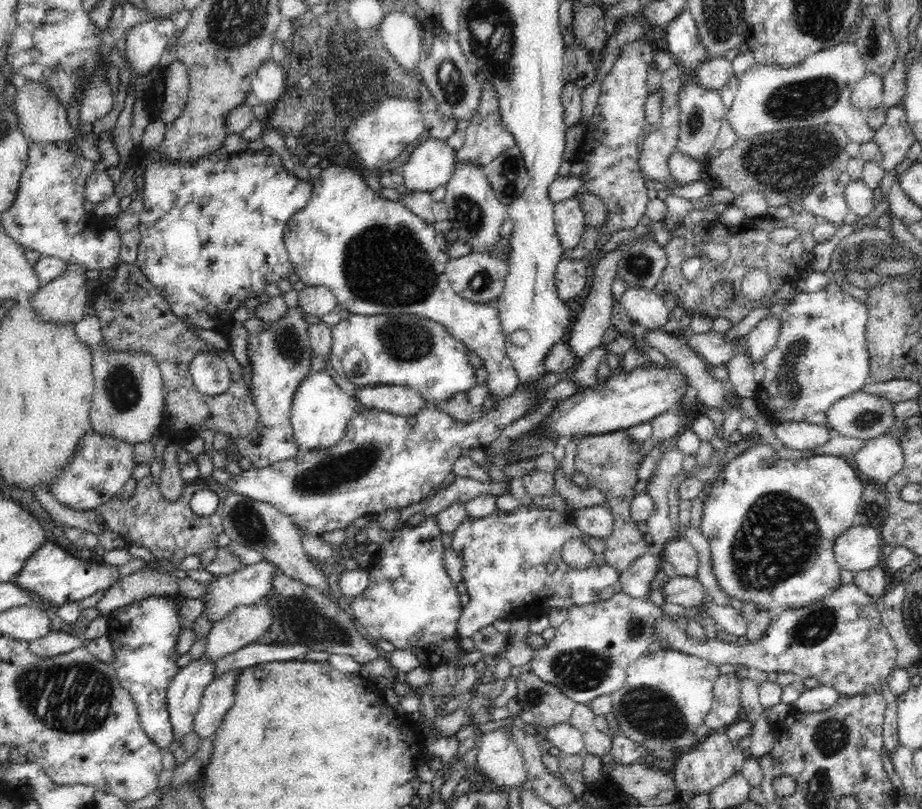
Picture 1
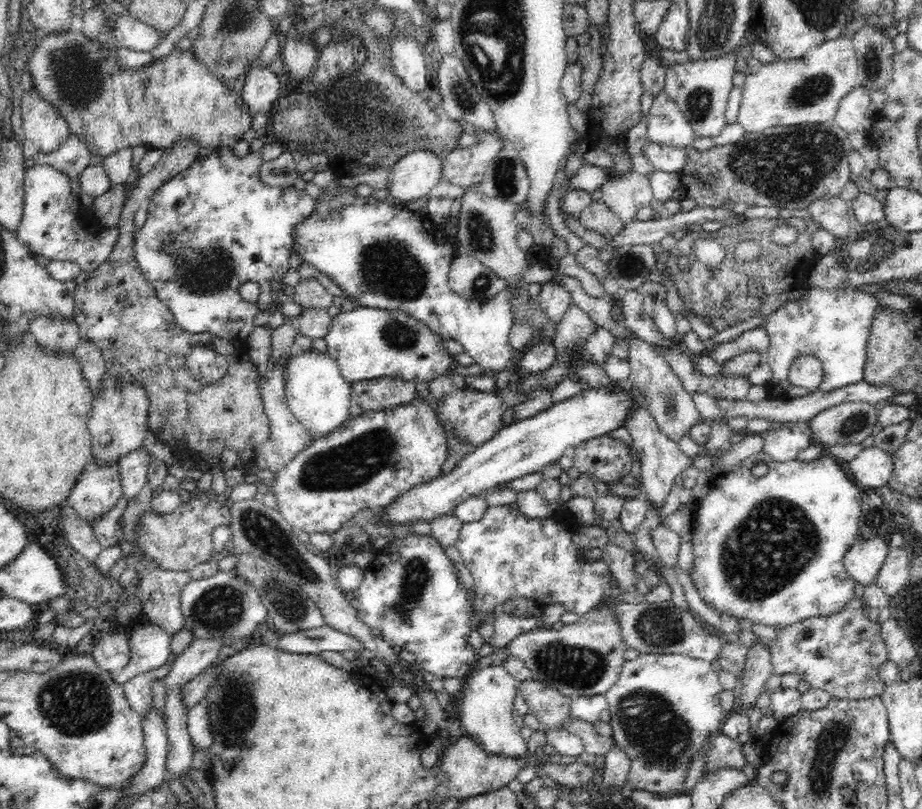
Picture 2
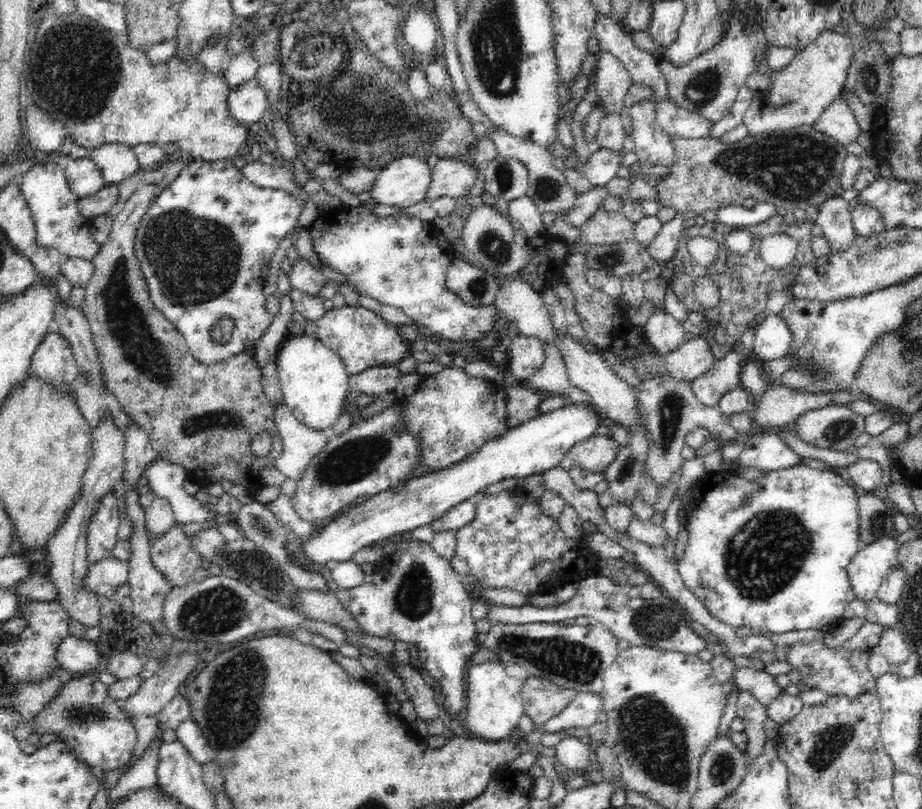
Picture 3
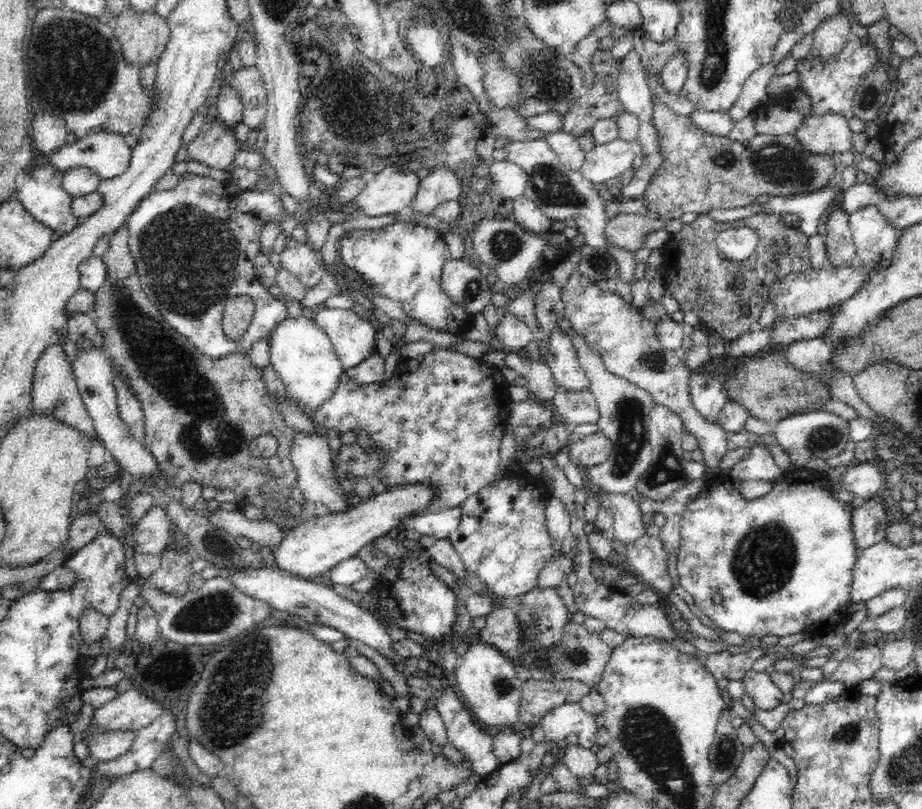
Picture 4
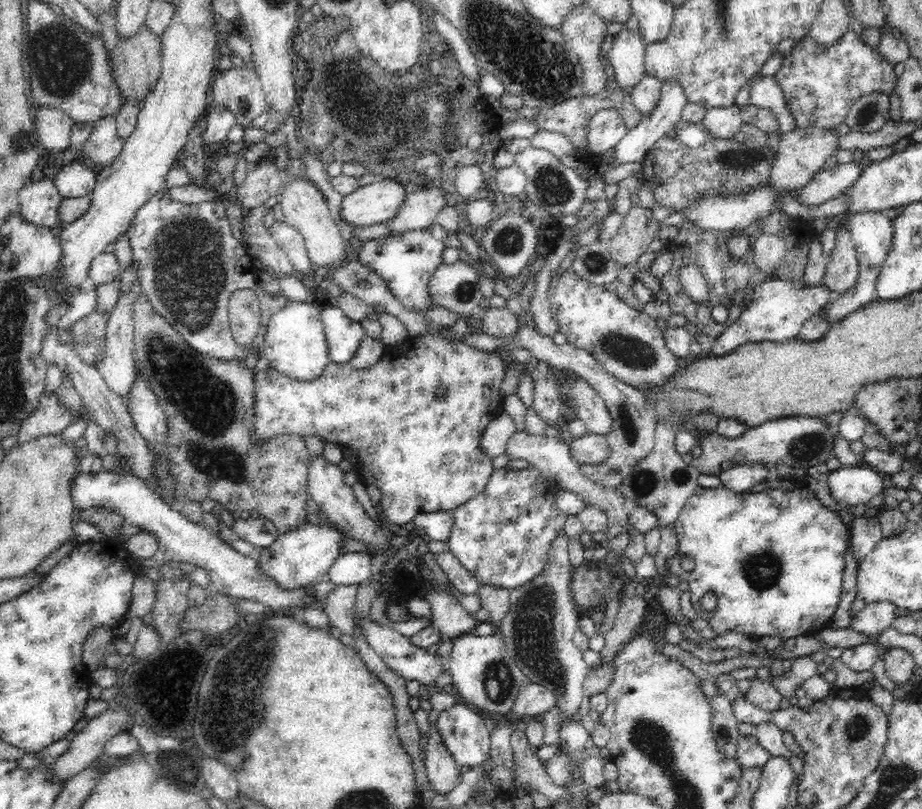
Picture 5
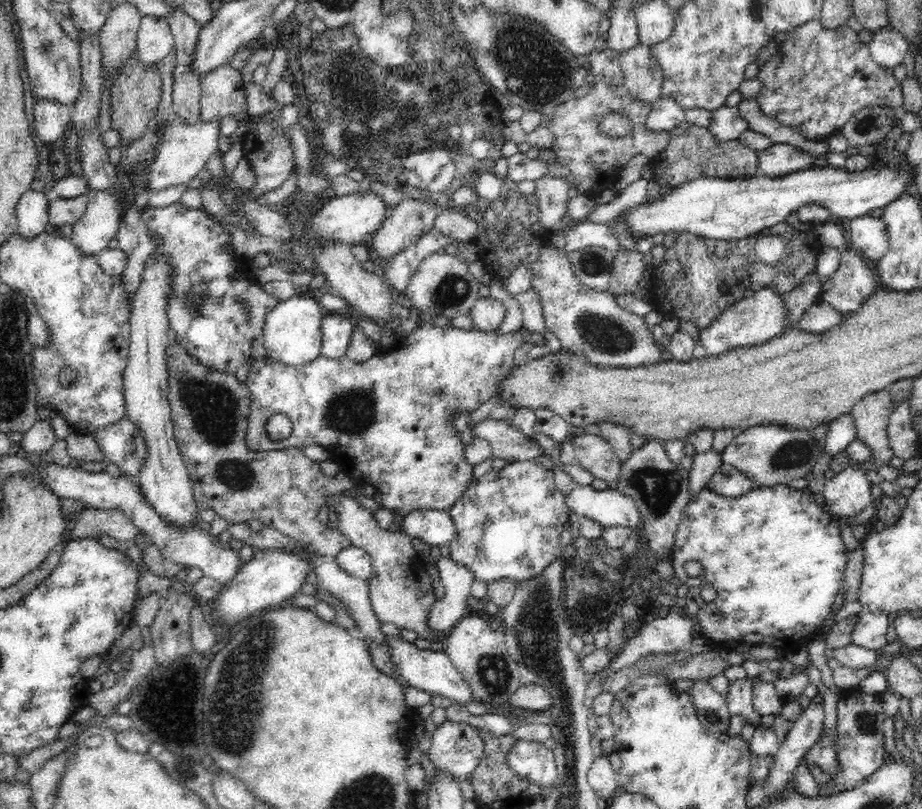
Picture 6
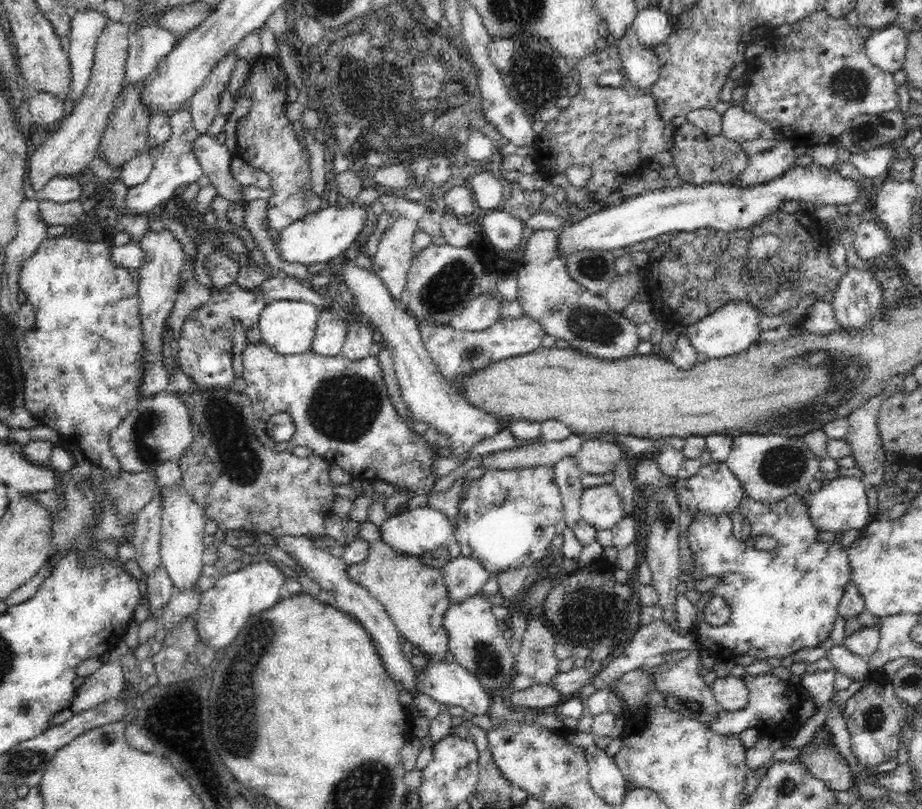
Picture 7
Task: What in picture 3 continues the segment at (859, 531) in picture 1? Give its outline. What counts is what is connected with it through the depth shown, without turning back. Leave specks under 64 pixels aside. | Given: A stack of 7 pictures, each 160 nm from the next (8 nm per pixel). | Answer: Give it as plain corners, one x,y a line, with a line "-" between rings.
879,538
859,549
846,566
855,599
866,604
875,600
882,580
894,566
901,566
894,538

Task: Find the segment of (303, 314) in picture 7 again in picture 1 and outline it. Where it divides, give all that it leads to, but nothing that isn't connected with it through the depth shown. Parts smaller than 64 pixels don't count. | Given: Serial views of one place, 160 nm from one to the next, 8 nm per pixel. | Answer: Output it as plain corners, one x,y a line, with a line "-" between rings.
312,370
310,376
297,388
296,393
290,418
291,436
294,438
295,446
298,447
298,455
306,455
310,451
328,452
345,438
346,425
356,414
354,398
345,394
326,371

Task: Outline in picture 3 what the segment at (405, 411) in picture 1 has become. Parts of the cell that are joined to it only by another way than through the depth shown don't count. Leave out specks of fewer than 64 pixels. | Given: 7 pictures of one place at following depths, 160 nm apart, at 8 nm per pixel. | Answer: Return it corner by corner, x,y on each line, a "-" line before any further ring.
372,367
362,374
349,376
349,392
373,396
375,401
384,392
394,391
401,375
398,368

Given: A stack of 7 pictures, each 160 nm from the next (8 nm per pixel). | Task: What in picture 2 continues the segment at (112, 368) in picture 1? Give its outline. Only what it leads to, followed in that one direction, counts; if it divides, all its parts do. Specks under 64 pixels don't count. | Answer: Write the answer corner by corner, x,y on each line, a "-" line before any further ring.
108,371
99,378
98,392
95,394
87,420
91,434
91,458
98,466
106,466
142,446
149,428
150,396
142,383
124,381

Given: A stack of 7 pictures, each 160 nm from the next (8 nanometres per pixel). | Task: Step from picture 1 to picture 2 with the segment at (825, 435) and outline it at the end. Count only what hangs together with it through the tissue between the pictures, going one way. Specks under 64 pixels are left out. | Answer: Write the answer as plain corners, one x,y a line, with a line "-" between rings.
784,423
762,434
763,451
776,461
793,461
798,453
812,444
812,431
808,424

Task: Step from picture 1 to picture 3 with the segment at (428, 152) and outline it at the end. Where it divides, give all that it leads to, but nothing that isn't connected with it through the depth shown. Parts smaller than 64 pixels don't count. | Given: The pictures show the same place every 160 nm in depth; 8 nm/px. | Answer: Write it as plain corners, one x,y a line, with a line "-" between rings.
412,156
392,160
390,164
386,164
386,168
382,168
382,174
378,176
377,183
370,192
369,203
373,206
384,204
384,206
397,206
403,209
425,200
432,182
431,170
432,162
428,162
428,160
420,160
420,158
412,158

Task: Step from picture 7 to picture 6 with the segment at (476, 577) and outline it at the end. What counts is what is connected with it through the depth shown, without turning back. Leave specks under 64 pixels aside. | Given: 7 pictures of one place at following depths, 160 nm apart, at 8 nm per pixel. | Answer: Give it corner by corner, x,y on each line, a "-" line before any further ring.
450,557
436,561
439,576
446,593
430,611
428,627
441,636
446,635
466,614
468,599
471,598
474,573

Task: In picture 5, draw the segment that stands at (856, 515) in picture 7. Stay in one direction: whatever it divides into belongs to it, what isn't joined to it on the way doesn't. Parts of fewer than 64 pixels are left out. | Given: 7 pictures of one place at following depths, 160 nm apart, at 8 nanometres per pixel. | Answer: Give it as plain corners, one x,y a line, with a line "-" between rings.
866,464
841,465
839,469
829,471
828,487
837,502
846,507
865,504
883,492
886,485
883,474

